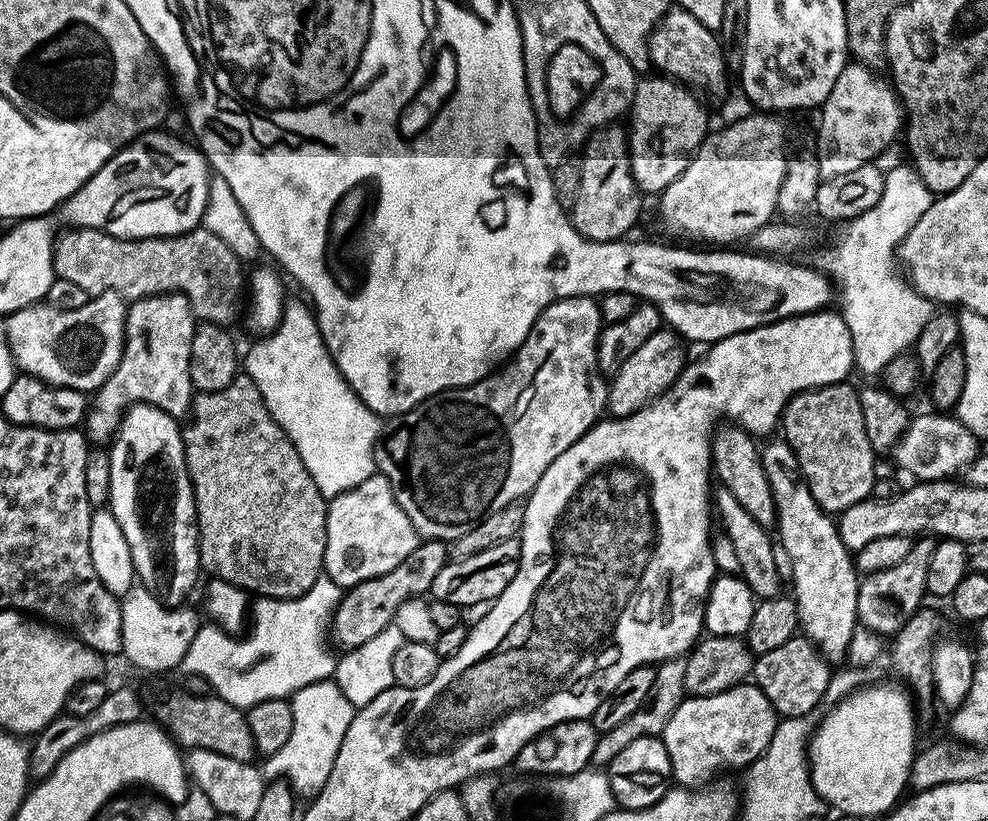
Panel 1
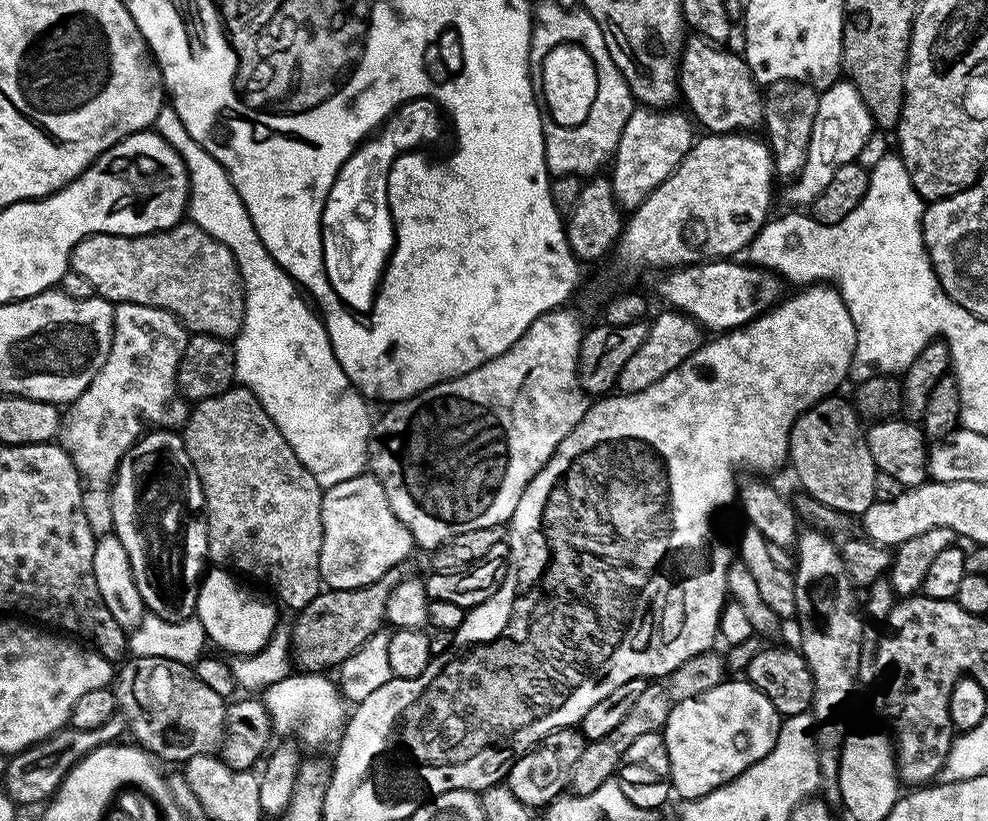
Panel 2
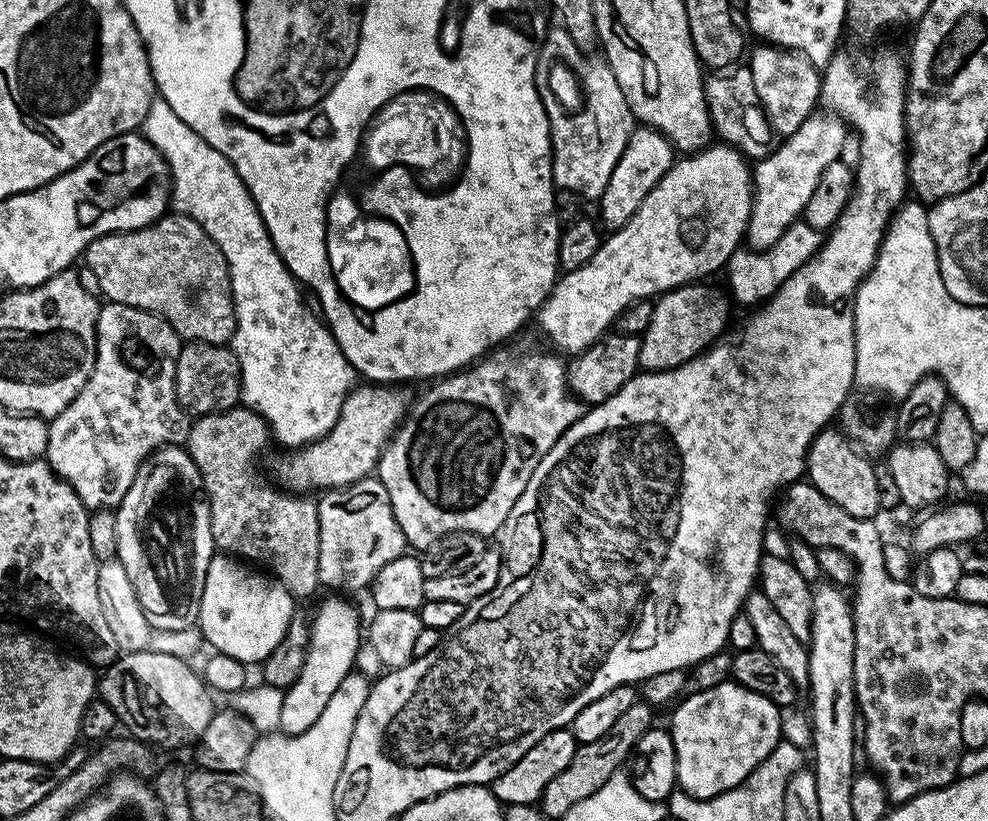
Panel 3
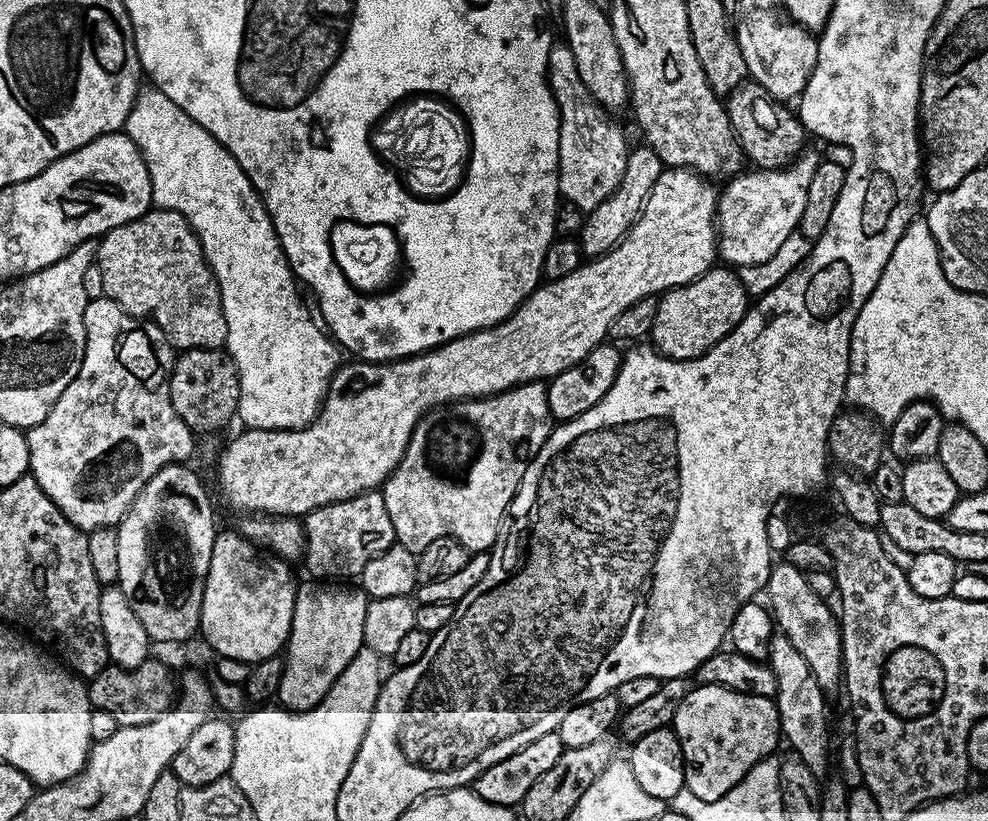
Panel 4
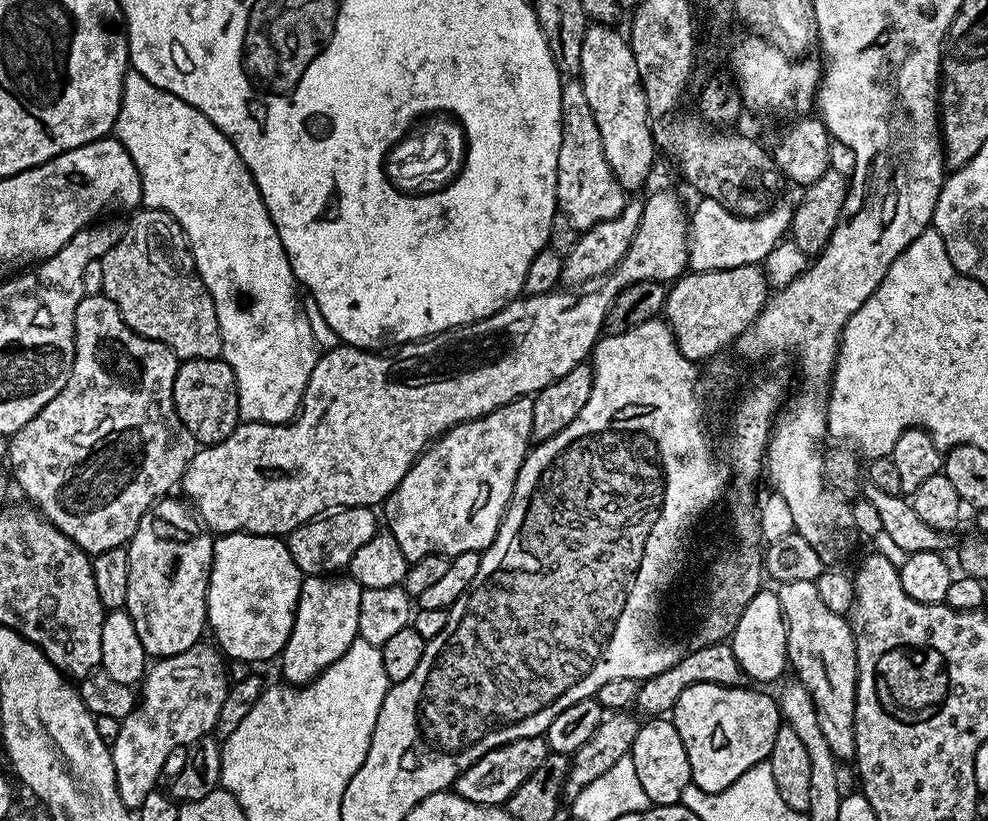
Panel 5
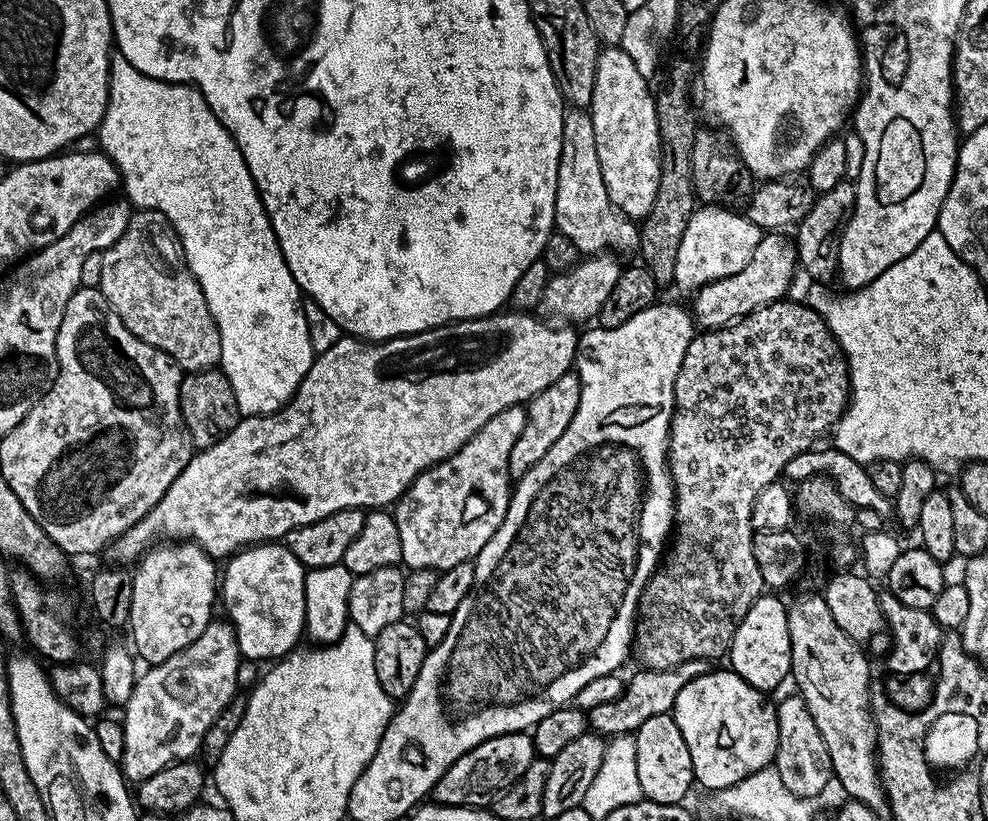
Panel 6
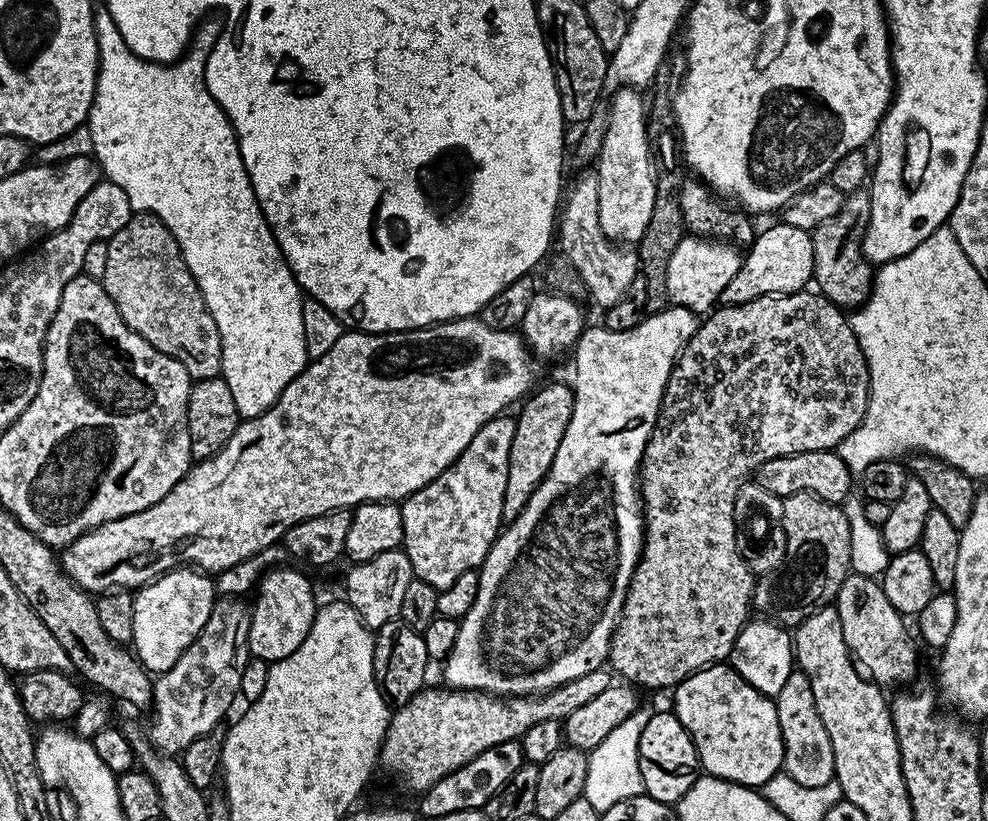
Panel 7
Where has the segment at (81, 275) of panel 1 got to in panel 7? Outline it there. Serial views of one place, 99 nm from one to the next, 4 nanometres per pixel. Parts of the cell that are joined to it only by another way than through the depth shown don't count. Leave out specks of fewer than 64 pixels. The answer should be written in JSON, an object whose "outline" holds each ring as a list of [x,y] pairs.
{"outline":[[[137,212],[106,243],[106,274],[102,283],[114,306],[118,306],[122,322],[126,322],[130,330],[146,338],[146,342],[150,342],[154,350],[182,362],[193,381],[220,376],[222,338],[218,334],[218,326],[214,326],[214,318],[202,298],[200,287],[186,266],[174,234],[170,234],[170,230],[158,217],[151,216],[149,212]]]}

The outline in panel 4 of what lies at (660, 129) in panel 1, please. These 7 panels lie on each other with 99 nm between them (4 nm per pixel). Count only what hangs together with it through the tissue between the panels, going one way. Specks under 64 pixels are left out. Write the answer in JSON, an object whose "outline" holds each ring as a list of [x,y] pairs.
{"outline":[[[633,147],[629,151],[626,174],[622,174],[622,182],[616,187],[614,194],[610,194],[610,198],[606,198],[606,202],[602,202],[593,212],[585,215],[584,225],[578,233],[580,250],[585,257],[604,256],[627,236],[628,231],[644,211],[644,202],[648,199],[654,182],[658,182],[658,178],[665,170],[666,165],[658,158],[658,154],[654,154],[652,148]]]}

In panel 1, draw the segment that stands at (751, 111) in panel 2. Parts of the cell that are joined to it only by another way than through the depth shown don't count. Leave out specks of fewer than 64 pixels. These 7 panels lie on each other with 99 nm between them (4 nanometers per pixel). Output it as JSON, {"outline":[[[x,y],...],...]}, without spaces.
{"outline":[[[682,7],[669,8],[648,36],[648,58],[659,73],[686,86],[698,90],[704,88],[712,96],[722,96],[728,90],[730,73],[723,60],[723,50],[717,33],[703,26],[698,18]]]}

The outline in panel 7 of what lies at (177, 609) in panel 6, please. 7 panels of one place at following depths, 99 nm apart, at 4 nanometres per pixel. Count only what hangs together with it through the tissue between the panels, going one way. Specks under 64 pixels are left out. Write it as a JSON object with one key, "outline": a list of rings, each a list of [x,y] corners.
{"outline":[[[181,566],[151,580],[133,595],[134,634],[131,647],[134,655],[149,673],[170,670],[178,658],[198,638],[202,626],[210,618],[218,599],[213,577],[192,566]]]}

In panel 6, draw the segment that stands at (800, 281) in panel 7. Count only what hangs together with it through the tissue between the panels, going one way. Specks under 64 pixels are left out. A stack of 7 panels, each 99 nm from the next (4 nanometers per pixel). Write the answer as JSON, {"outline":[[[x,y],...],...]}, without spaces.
{"outline":[[[776,230],[761,235],[758,250],[754,250],[750,262],[746,262],[746,266],[742,266],[738,274],[718,278],[706,286],[695,289],[693,296],[696,297],[693,298],[692,304],[690,303],[690,311],[701,329],[724,328],[741,316],[749,316],[756,308],[774,300],[785,299],[789,295],[788,287],[791,286],[796,272],[798,276],[798,261],[795,243],[784,236],[787,235]]]}

